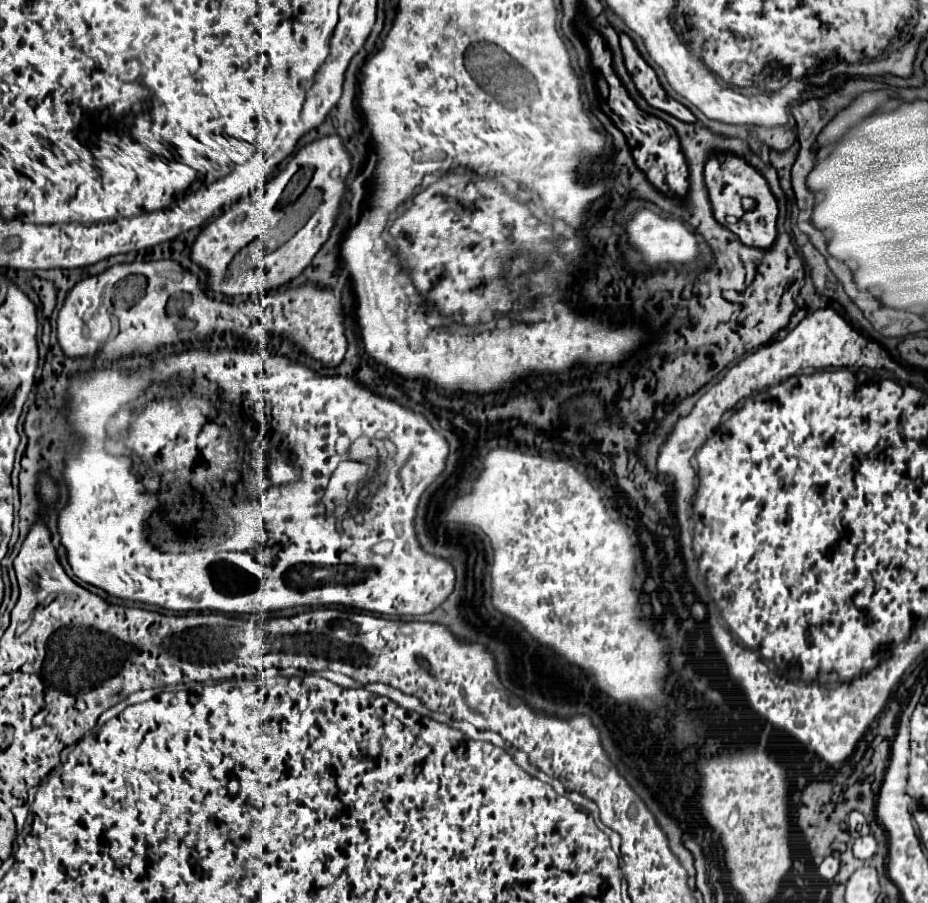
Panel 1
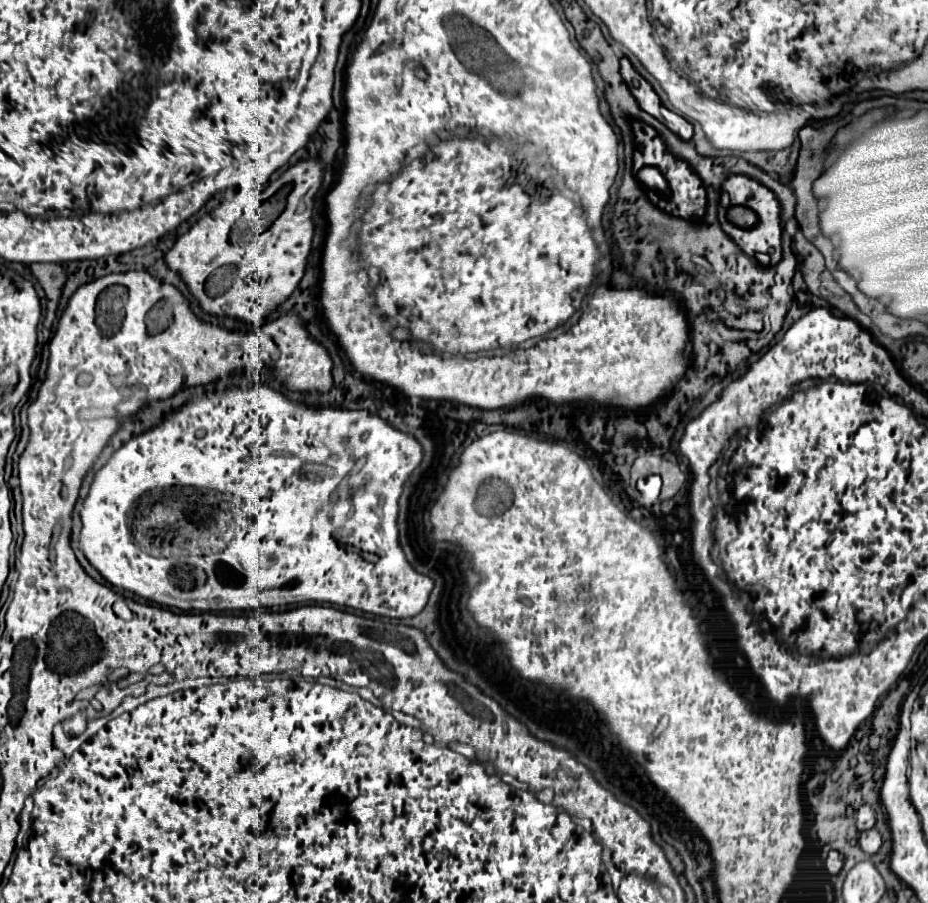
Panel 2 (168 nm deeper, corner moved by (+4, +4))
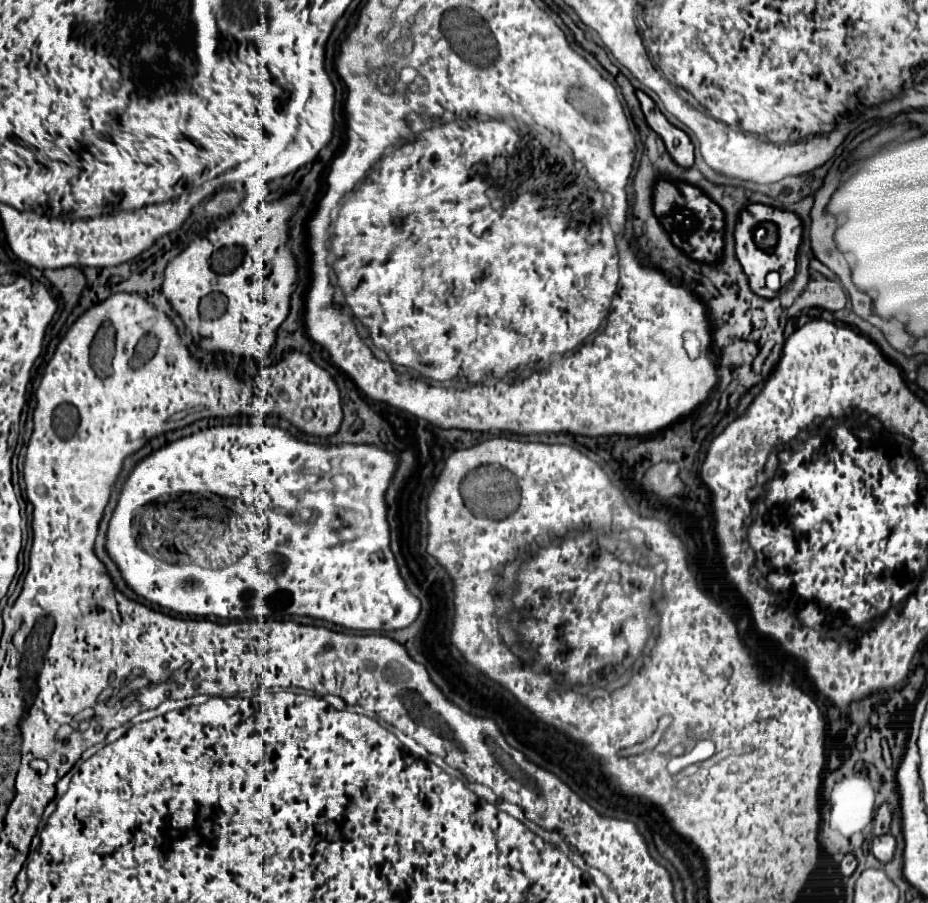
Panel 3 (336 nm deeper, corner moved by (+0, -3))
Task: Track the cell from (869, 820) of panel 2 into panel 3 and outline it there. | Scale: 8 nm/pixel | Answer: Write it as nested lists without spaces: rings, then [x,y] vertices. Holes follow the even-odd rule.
[[[881,804],[877,808],[877,814],[875,814],[875,820],[873,820],[873,834],[879,836],[879,834],[887,834],[889,832],[889,826],[891,826],[891,810],[887,804]]]

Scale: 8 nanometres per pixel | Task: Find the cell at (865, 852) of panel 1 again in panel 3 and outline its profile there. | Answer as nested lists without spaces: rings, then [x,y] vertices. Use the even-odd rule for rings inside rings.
[[[891,834],[875,836],[873,842],[871,842],[871,850],[877,856],[877,860],[891,862],[893,860],[893,854],[895,854],[895,838]]]

